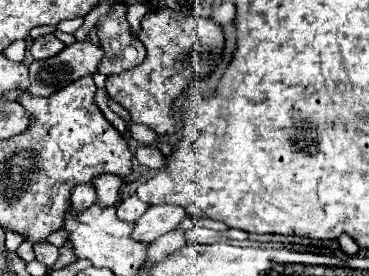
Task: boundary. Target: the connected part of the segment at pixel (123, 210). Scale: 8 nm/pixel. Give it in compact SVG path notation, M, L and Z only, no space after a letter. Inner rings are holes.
M136 194L124 198L118 206L118 218L126 220L126 222L136 222L144 212L146 212L148 204L144 204Z

